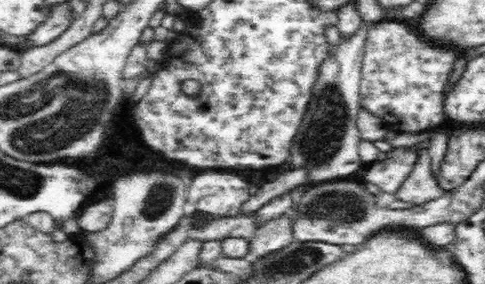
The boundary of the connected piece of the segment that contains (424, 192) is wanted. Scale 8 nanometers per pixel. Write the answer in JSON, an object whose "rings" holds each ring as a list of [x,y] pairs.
{"rings":[[[422,148],[417,150],[413,172],[402,183],[394,199],[420,205],[436,199],[444,192],[448,191],[443,191],[437,186],[437,180],[430,169],[430,151],[428,148]]]}

